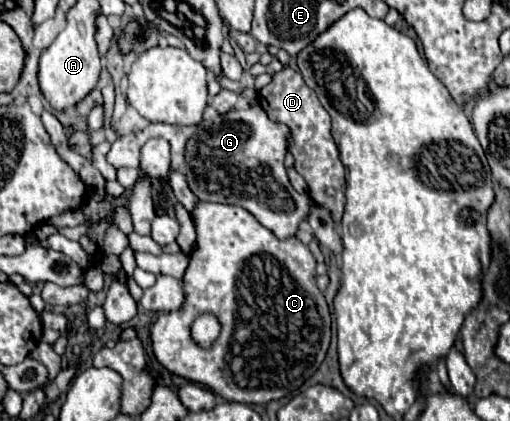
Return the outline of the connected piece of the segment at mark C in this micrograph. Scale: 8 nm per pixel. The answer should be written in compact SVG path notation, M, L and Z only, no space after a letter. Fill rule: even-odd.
M197 203L195 211L193 211L193 223L195 223L195 229L197 229L197 245L191 253L191 261L189 261L189 267L183 275L183 289L185 289L185 301L181 305L181 309L173 311L173 313L161 313L157 317L157 321L153 323L151 327L151 345L153 345L153 353L157 357L157 361L171 373L191 381L191 383L197 383L197 385L203 385L207 387L209 391L213 391L215 395L223 397L225 401L239 401L239 403L249 403L249 405L265 405L269 401L275 401L275 399L281 399L285 397L287 393L295 393L297 389L303 387L303 383L319 369L321 361L325 359L325 353L327 353L327 347L329 347L329 339L331 339L331 317L329 317L329 307L325 303L325 297L323 293L317 289L315 285L315 257L311 255L309 247L303 245L297 237L289 237L289 239L277 239L267 227L263 227L251 213L247 213L247 209L243 207L235 207L235 205L221 205L221 203ZM203 313L213 313L219 323L223 325L219 337L215 339L215 343L209 347L209 349L203 349L199 347L193 337L191 337L191 323L203 315Z

